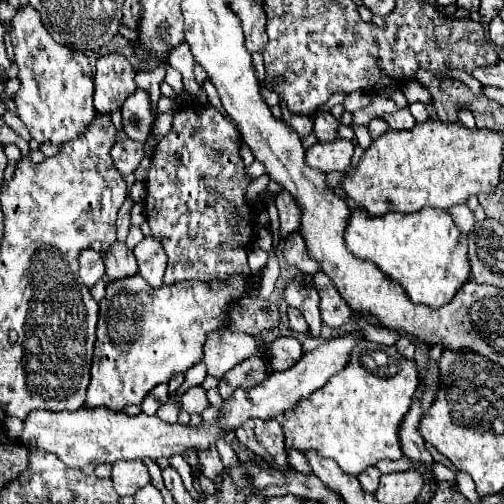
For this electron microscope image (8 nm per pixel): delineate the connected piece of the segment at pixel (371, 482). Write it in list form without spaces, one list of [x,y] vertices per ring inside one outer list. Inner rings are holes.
[[[371,466],[371,468],[367,468],[365,472],[361,472],[359,476],[357,476],[357,480],[363,484],[363,490],[365,492],[369,492],[369,494],[375,494],[375,488],[379,486],[379,470],[375,468],[375,466]]]

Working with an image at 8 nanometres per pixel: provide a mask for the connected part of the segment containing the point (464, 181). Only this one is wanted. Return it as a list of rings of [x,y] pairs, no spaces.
[[[427,120],[413,130],[389,130],[379,136],[363,154],[359,164],[349,170],[341,182],[347,198],[351,198],[369,216],[383,216],[387,212],[413,214],[425,206],[449,210],[455,204],[465,204],[471,194],[493,192],[499,184],[499,170],[503,162],[503,136],[491,130],[469,130],[463,124],[445,124],[441,120]]]

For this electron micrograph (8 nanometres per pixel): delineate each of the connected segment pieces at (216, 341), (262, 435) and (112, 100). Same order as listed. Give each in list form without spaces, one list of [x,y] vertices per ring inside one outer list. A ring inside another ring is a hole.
[[[215,330],[207,334],[203,346],[203,362],[207,364],[207,372],[215,378],[221,378],[234,366],[254,354],[257,342],[247,332],[225,332]]]
[[[247,420],[235,430],[237,440],[251,452],[269,462],[277,470],[287,470],[289,458],[285,454],[285,436],[277,420]]]
[[[111,52],[111,54],[105,54],[97,60],[97,70],[95,70],[95,108],[97,112],[115,112],[115,110],[121,110],[123,102],[137,90],[135,82],[135,70],[133,66],[129,64],[129,60],[117,52]]]

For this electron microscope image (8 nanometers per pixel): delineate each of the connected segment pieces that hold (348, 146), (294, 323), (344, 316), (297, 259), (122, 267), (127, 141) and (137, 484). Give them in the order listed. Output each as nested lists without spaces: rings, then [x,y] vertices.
[[[337,140],[321,144],[317,142],[305,152],[305,162],[311,168],[317,168],[321,172],[347,172],[351,168],[351,156],[353,156],[353,144],[349,140]]]
[[[289,308],[287,310],[287,314],[289,314],[289,326],[295,330],[295,332],[299,332],[299,334],[307,334],[309,332],[309,326],[307,326],[307,322],[305,322],[305,318],[303,318],[303,314],[301,314],[301,310],[299,308]]]
[[[319,270],[313,278],[313,284],[321,296],[321,318],[323,318],[323,324],[327,326],[341,326],[345,324],[351,318],[351,308],[347,302],[339,296],[337,288],[329,282],[329,278]]]
[[[293,232],[291,236],[285,238],[285,244],[283,244],[283,254],[287,258],[287,262],[295,268],[299,268],[301,272],[307,272],[307,274],[315,274],[319,270],[319,264],[309,258],[307,254],[307,248],[305,248],[305,242],[301,238],[299,232]]]
[[[115,242],[105,252],[105,268],[109,280],[121,280],[137,274],[137,260],[133,250],[127,248],[125,242]]]
[[[123,138],[117,140],[115,146],[111,148],[111,158],[113,158],[113,166],[119,170],[119,174],[127,176],[133,174],[139,166],[139,162],[145,156],[145,146],[131,140],[131,138]]]
[[[119,460],[113,464],[113,486],[119,496],[131,496],[139,488],[151,484],[147,466],[141,460]]]

